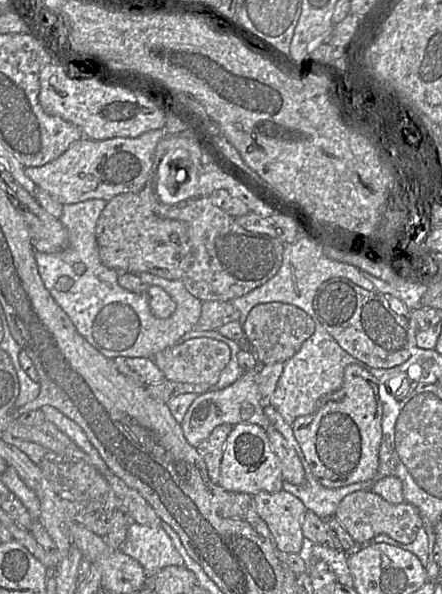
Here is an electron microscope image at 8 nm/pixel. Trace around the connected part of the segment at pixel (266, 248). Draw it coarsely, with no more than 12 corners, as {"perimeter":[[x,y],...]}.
{"perimeter":[[210,197],[158,204],[187,224],[181,282],[230,302],[280,269],[285,244],[245,230]]}

